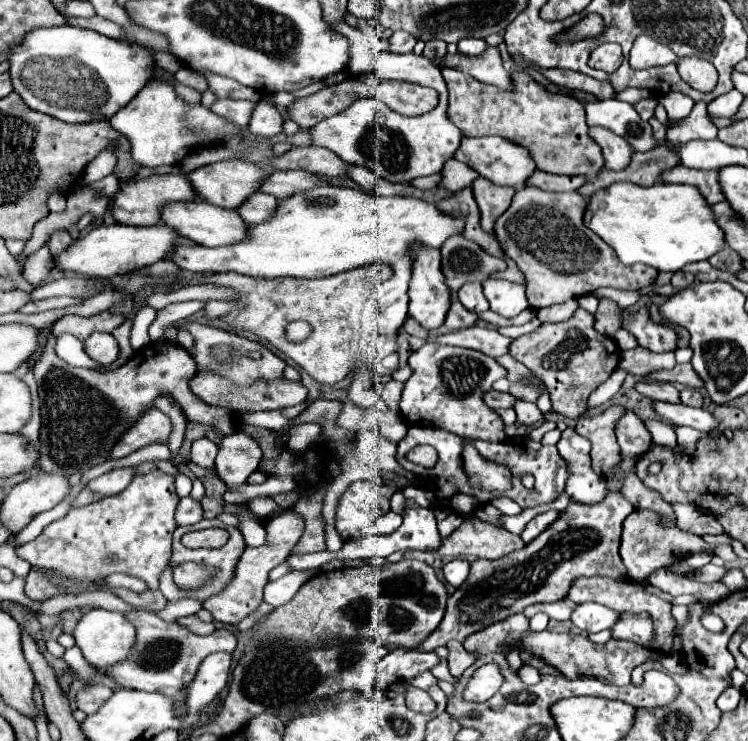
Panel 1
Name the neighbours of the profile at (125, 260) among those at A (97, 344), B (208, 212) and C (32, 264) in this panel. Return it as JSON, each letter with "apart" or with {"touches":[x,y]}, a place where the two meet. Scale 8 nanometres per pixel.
{"A":"apart","B":{"touches":[172,228]},"C":{"touches":[51,263]}}

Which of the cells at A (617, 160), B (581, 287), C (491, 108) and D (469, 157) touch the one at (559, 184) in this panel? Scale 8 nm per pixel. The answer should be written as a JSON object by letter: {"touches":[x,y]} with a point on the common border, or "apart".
{"A":"apart","B":{"touches":[547,190]},"C":{"touches":[560,174]},"D":{"touches":[528,177]}}

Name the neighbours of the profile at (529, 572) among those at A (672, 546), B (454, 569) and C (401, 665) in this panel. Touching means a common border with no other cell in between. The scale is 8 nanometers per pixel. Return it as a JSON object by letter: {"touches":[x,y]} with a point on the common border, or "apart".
{"A":{"touches":[620,541]},"B":{"touches":[468,574]},"C":{"touches":[425,651]}}

